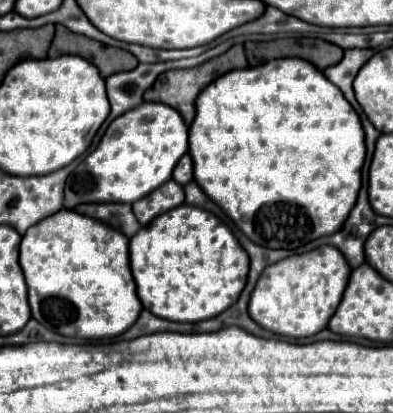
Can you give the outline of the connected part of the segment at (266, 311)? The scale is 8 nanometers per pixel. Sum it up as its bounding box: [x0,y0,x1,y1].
[248,246,350,338]

